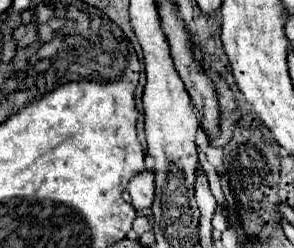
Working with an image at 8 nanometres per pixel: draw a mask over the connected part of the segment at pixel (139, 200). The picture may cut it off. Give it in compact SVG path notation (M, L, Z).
M145 170L139 176L133 176L131 184L129 184L129 194L131 194L131 206L135 208L137 214L149 210L149 206L153 204L153 172Z

